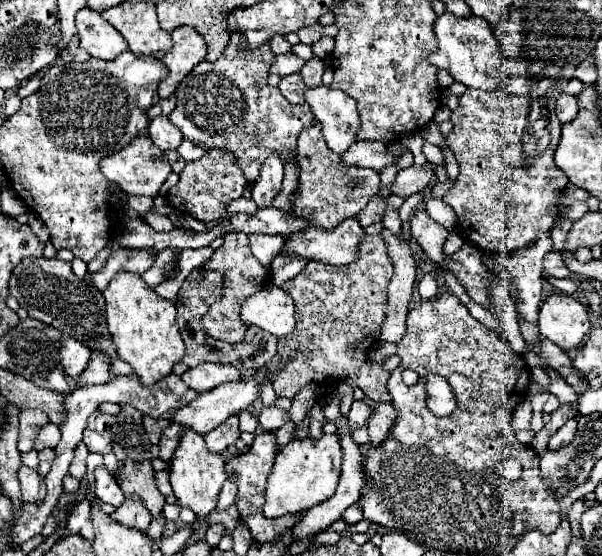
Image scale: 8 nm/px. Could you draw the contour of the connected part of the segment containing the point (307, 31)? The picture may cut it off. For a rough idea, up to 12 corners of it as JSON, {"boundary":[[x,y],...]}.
{"boundary":[[319,22],[297,30],[301,44],[315,44],[321,40]]}

